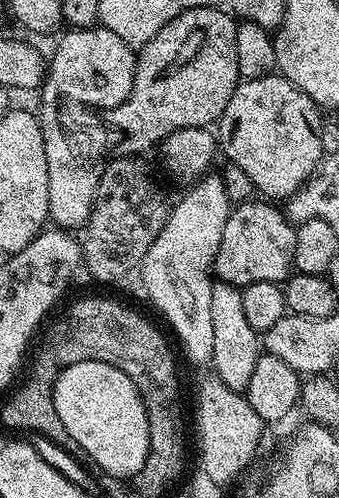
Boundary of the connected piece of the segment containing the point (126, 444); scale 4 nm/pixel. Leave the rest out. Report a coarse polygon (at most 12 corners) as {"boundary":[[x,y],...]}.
{"boundary":[[75,365],[67,429],[120,479],[147,462],[149,423],[127,373]]}

